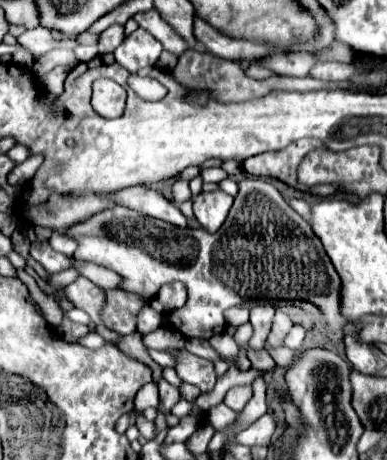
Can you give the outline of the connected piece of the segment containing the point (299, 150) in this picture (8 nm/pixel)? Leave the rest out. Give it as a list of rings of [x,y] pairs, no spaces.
[[[299,139],[299,141],[291,143],[291,145],[287,145],[287,149],[261,153],[261,155],[255,155],[255,157],[247,159],[243,163],[243,169],[249,175],[255,175],[255,177],[279,179],[285,185],[289,185],[289,187],[293,187],[297,191],[315,195],[315,197],[329,197],[329,195],[335,195],[337,187],[333,187],[333,185],[319,185],[319,187],[307,189],[307,187],[303,187],[297,181],[297,165],[303,161],[303,157],[309,151],[319,149],[319,147],[323,147],[323,143],[319,143],[317,139]]]

